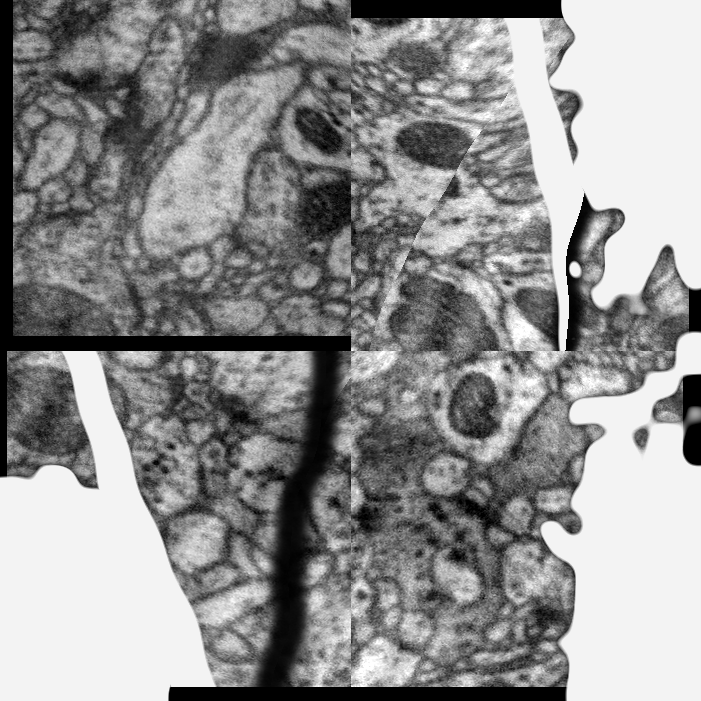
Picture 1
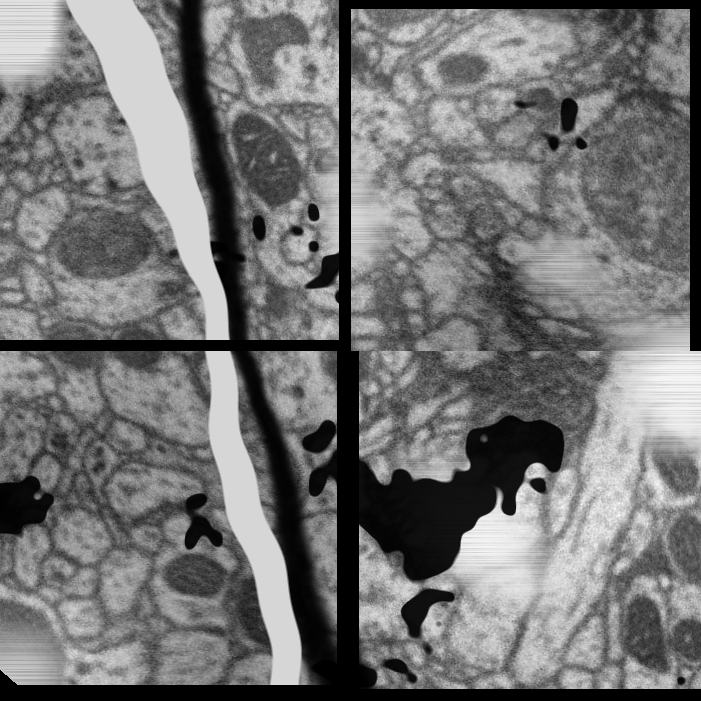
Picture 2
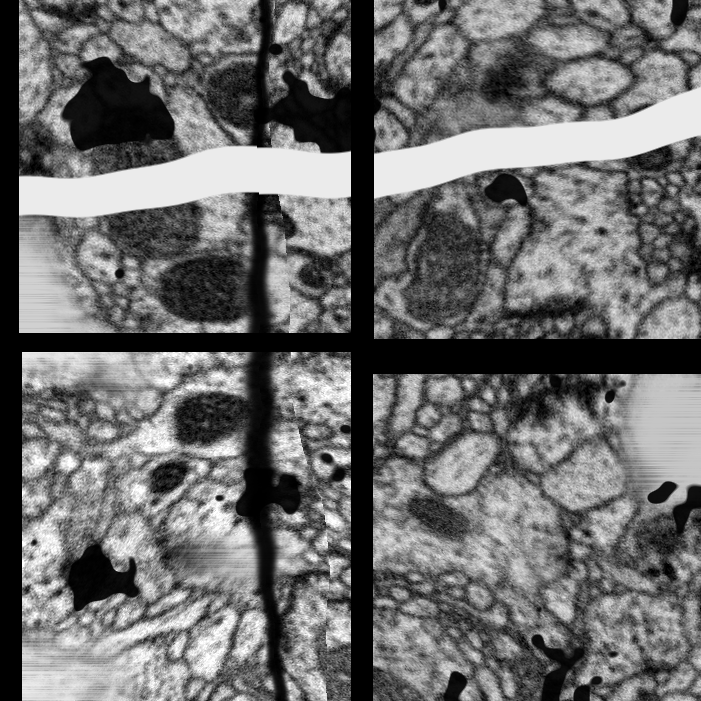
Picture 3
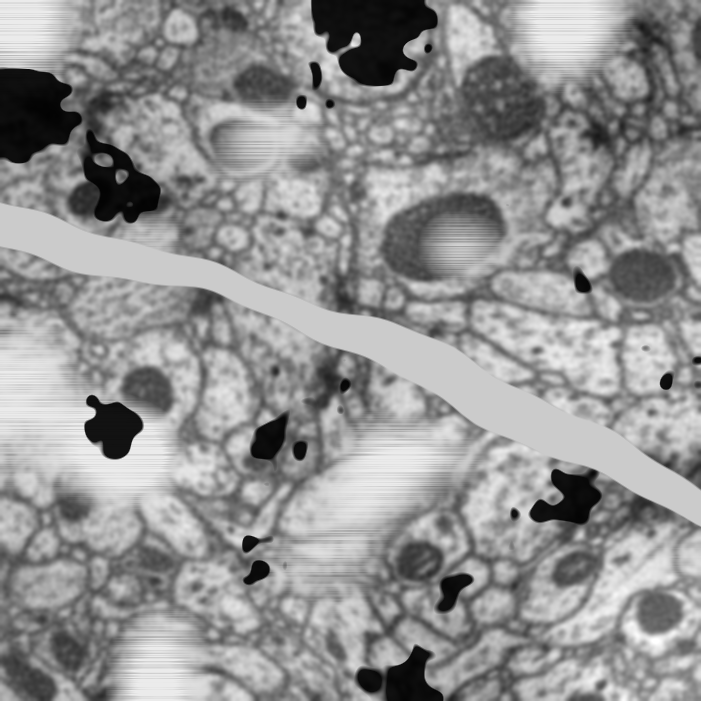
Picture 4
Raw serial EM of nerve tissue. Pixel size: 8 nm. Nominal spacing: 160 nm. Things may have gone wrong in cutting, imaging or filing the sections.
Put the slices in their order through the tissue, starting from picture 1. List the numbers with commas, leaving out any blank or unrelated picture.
1, 2, 3, 4

